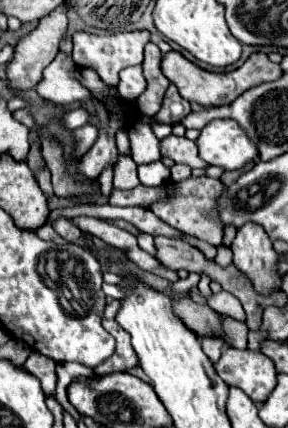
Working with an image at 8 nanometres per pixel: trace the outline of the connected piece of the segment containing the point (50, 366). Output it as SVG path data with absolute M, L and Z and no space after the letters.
M32 352L24 364L24 370L30 372L32 376L36 376L42 384L42 390L44 390L44 396L52 396L56 398L56 364L54 360L38 354L38 352Z

